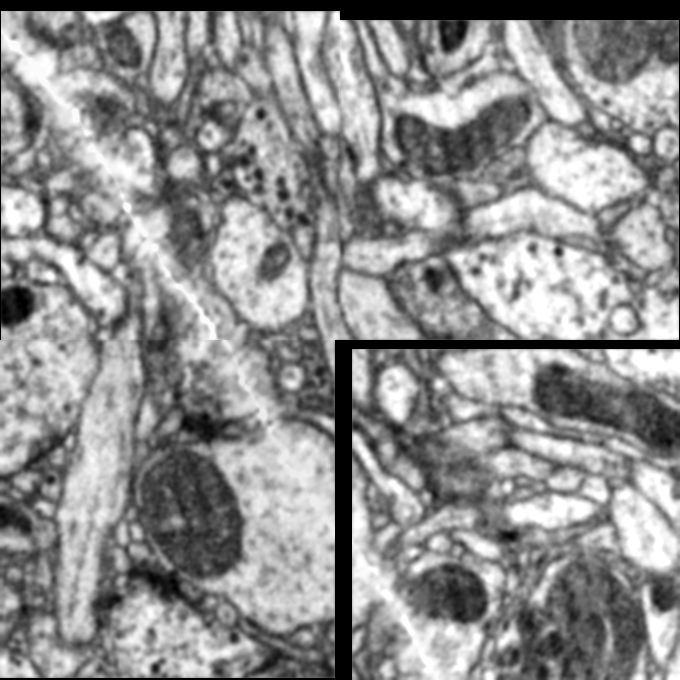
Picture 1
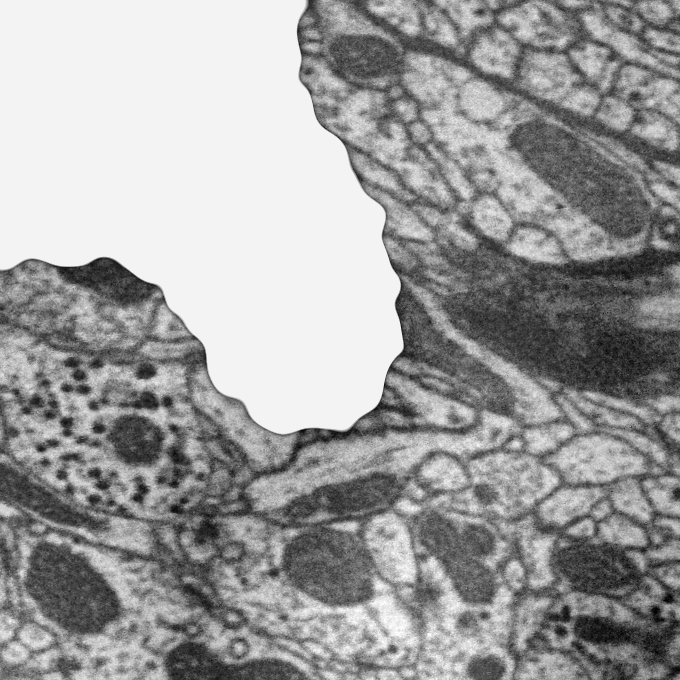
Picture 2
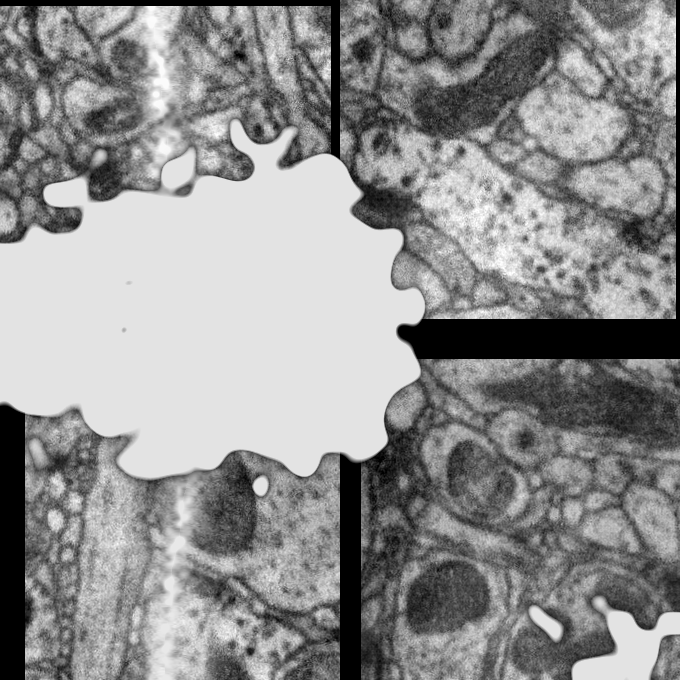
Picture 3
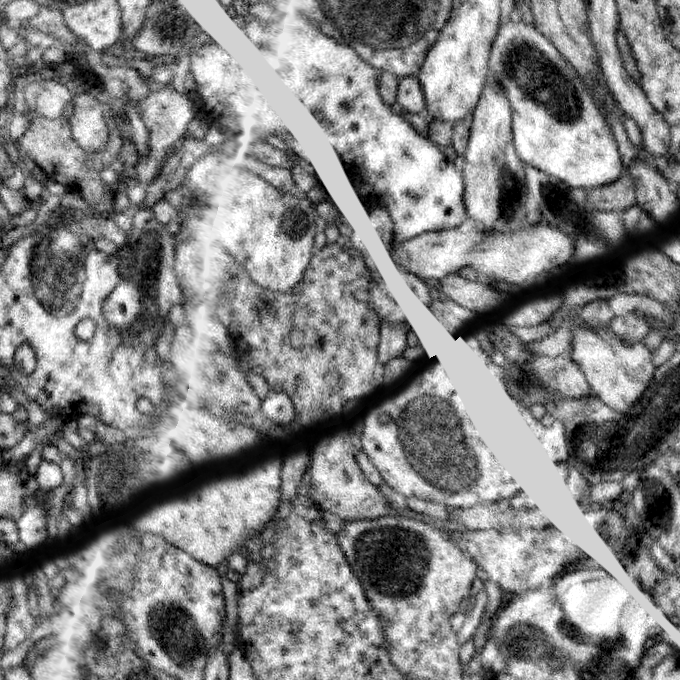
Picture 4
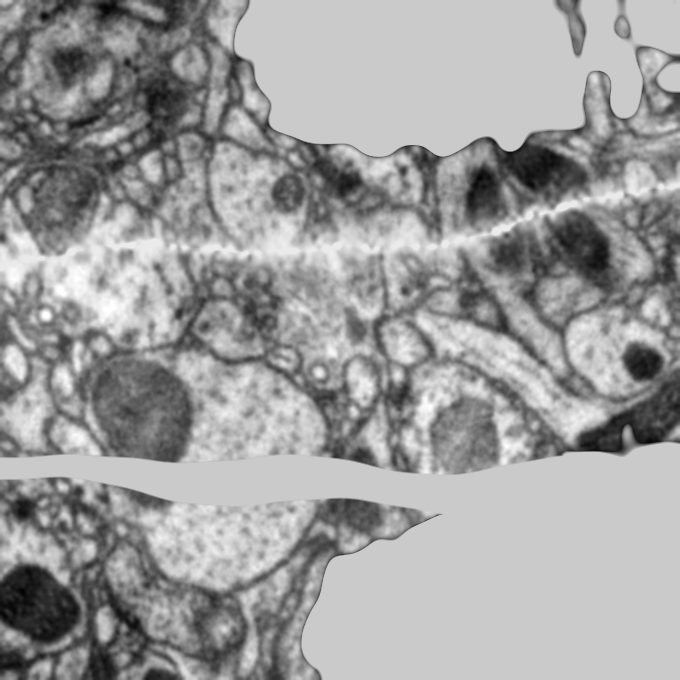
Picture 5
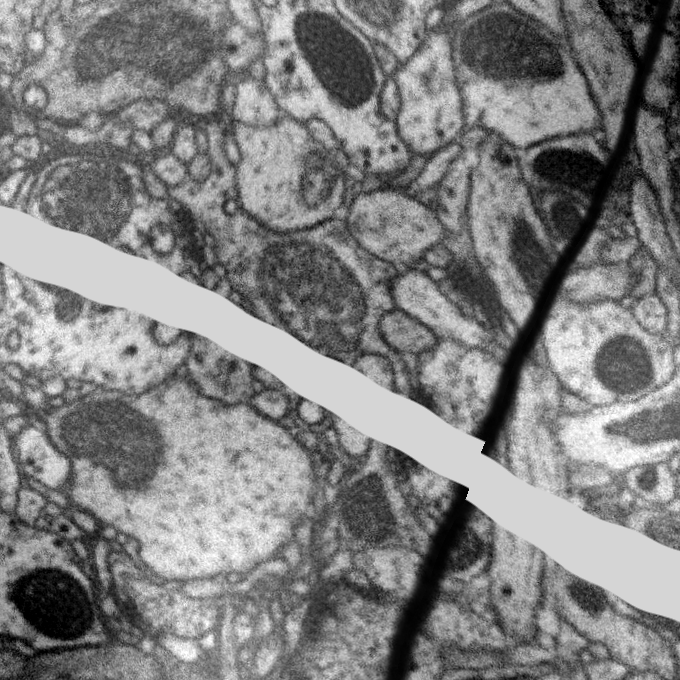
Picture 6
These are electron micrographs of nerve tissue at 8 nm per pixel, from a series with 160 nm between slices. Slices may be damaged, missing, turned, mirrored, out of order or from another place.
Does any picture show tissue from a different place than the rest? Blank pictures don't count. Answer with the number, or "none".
2

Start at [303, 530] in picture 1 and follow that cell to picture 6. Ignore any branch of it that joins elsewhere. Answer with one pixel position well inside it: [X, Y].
[205, 490]

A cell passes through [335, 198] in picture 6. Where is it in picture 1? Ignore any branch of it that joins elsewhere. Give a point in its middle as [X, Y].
[258, 267]

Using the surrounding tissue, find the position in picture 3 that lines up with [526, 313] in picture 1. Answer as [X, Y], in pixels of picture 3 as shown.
[529, 269]

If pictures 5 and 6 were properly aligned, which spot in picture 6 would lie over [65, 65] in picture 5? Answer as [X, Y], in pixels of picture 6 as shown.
[81, 65]

